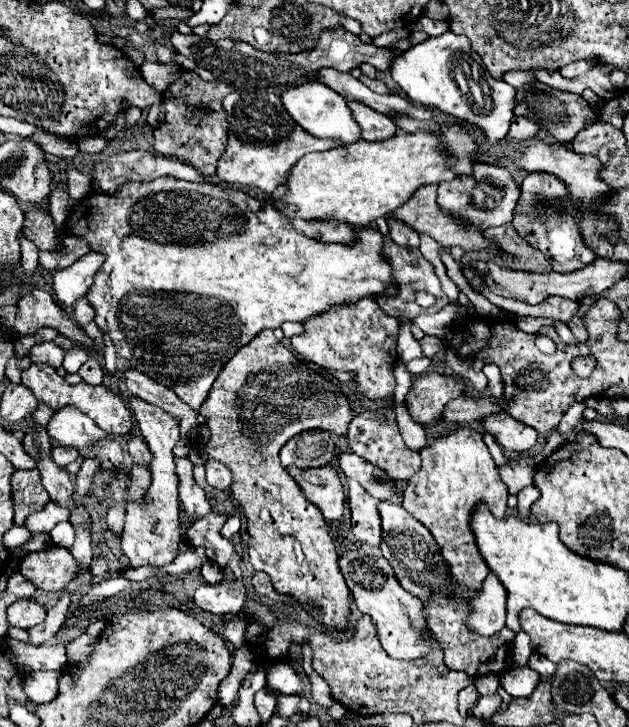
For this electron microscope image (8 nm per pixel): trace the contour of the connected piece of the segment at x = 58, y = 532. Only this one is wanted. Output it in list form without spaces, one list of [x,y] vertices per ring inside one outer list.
[[[60,522],[60,524],[56,524],[56,526],[52,528],[50,536],[52,536],[52,542],[54,542],[56,546],[70,548],[72,542],[74,542],[74,528],[72,528],[70,522]]]

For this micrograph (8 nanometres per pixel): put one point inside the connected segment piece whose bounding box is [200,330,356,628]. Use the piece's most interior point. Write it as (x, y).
(264, 396)

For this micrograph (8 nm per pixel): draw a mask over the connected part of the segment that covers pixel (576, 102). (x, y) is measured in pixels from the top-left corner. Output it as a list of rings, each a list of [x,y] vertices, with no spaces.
[[[538,80],[516,90],[514,116],[524,116],[524,118],[536,122],[542,130],[546,130],[550,136],[554,136],[560,144],[570,144],[576,138],[576,134],[588,126],[588,122],[600,120],[600,114],[580,94],[570,94],[570,92],[552,88],[548,84],[542,84]]]

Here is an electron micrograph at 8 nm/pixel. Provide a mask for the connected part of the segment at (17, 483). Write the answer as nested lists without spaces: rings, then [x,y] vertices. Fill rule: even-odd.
[[[16,470],[10,478],[12,498],[14,498],[14,524],[22,526],[30,512],[42,510],[50,496],[42,488],[38,470]]]

